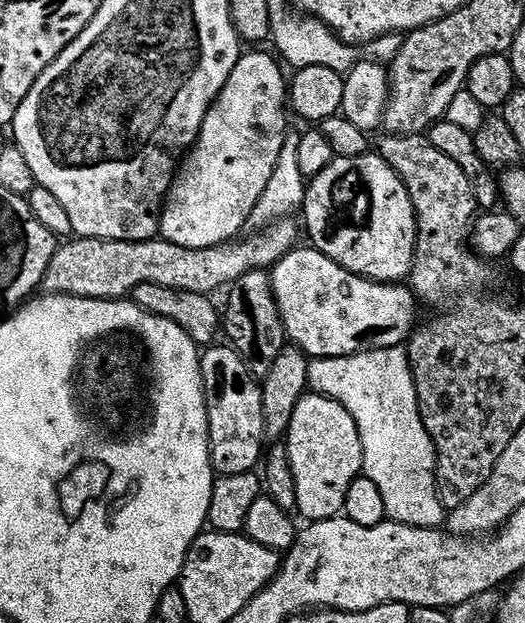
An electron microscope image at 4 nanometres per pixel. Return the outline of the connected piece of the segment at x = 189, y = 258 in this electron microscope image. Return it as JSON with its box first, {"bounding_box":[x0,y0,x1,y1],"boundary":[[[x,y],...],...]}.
{"bounding_box":[43,216,304,300],"boundary":[[[294,216],[288,218],[279,218],[272,221],[269,221],[260,232],[246,238],[237,239],[234,243],[229,242],[220,246],[213,246],[208,249],[184,249],[180,248],[179,245],[172,245],[169,241],[163,238],[150,239],[146,242],[118,242],[118,241],[104,241],[100,238],[74,238],[73,241],[66,244],[63,243],[57,253],[54,254],[52,258],[52,263],[48,264],[48,268],[45,270],[45,276],[43,278],[43,289],[47,293],[51,294],[68,294],[68,295],[76,295],[78,298],[102,298],[108,299],[113,298],[115,300],[123,299],[128,295],[133,293],[136,287],[139,287],[140,284],[144,283],[156,283],[156,285],[160,287],[168,287],[171,290],[188,290],[192,291],[194,294],[210,294],[212,290],[218,289],[220,286],[224,286],[226,284],[236,284],[240,279],[243,278],[246,274],[250,274],[253,270],[268,270],[271,269],[276,263],[279,262],[280,258],[289,254],[291,250],[295,249],[301,242],[299,242],[302,238],[304,238],[304,226],[303,223]]]}

